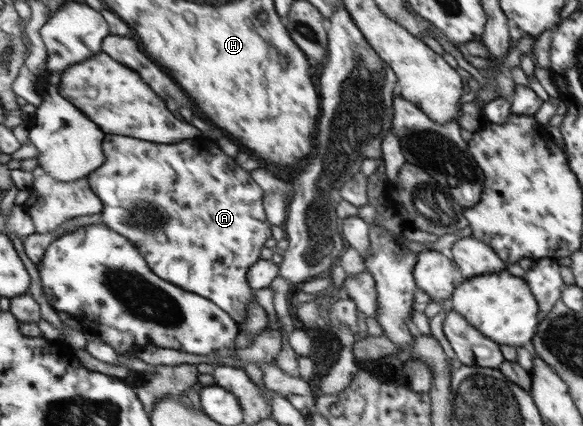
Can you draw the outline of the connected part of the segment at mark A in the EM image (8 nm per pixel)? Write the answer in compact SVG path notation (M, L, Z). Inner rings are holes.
M106 135L104 153L104 165L89 176L94 193L104 201L104 205L108 205L102 213L104 223L124 237L130 237L130 241L146 253L149 268L154 269L158 277L180 285L190 293L209 298L234 322L242 324L254 292L248 284L249 267L262 260L266 239L274 237L274 225L266 221L262 205L266 189L254 181L254 173L242 169L234 157L226 156L222 149L212 147L212 143L210 147L202 143L184 147L184 141L178 145L154 145L150 141L136 141L134 137Z

